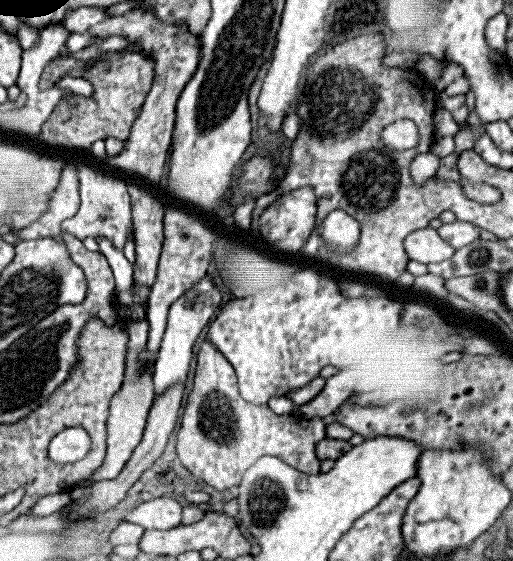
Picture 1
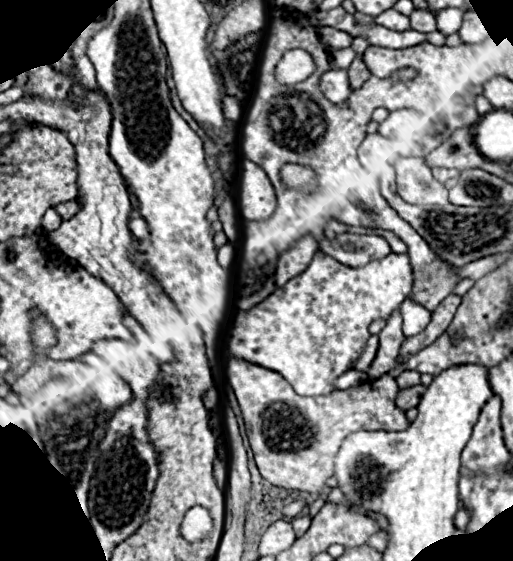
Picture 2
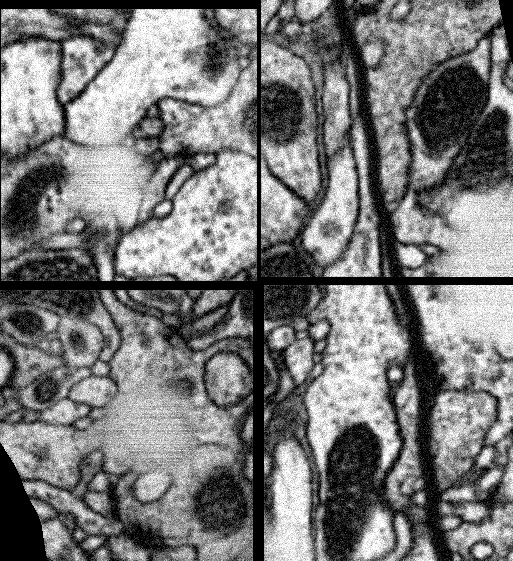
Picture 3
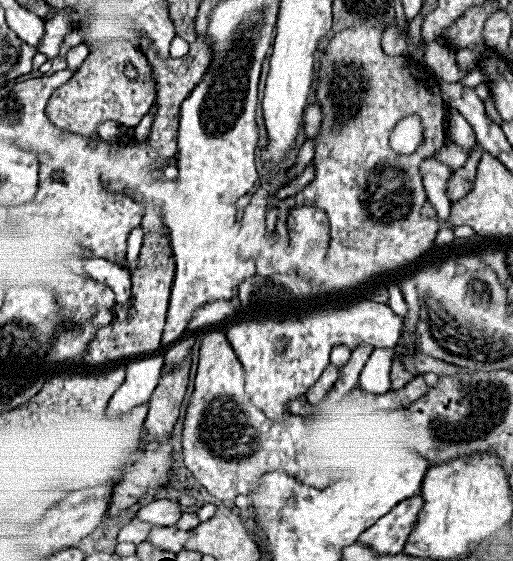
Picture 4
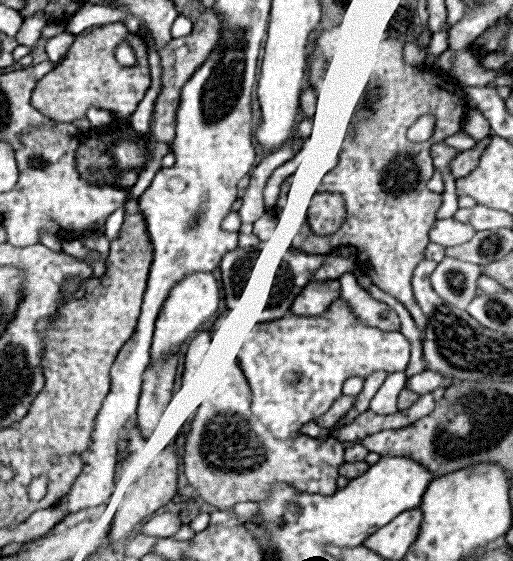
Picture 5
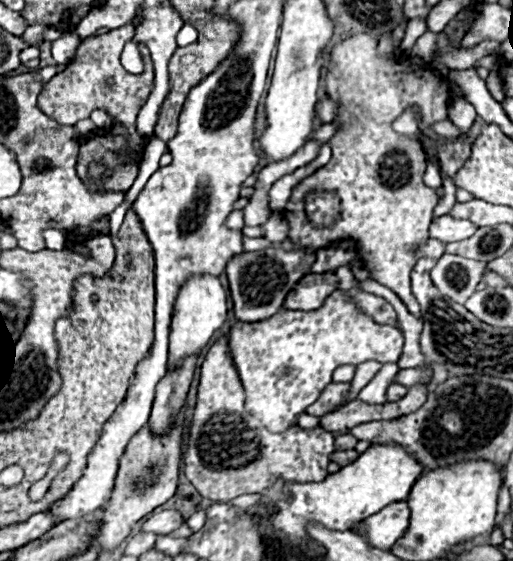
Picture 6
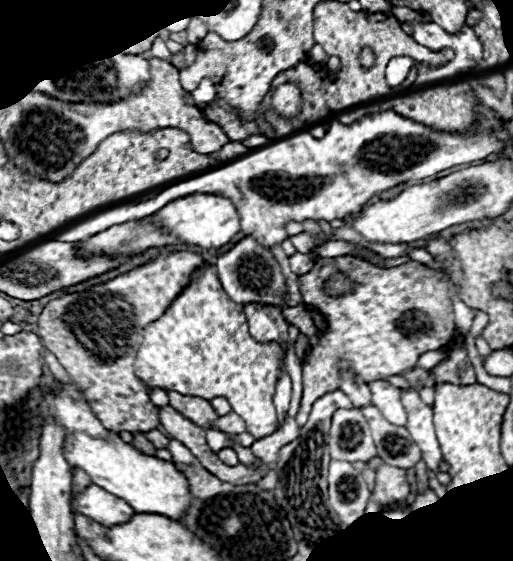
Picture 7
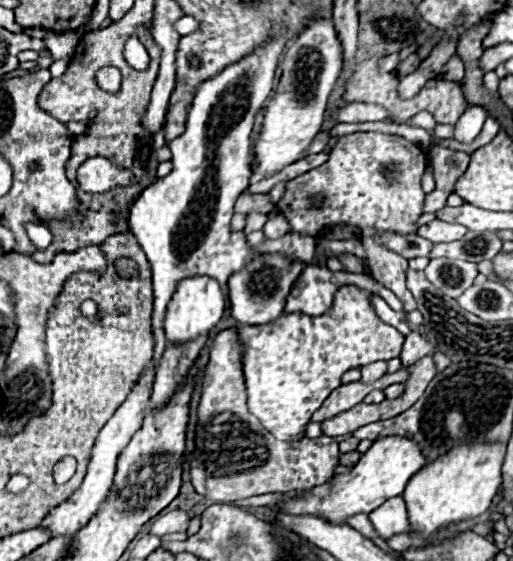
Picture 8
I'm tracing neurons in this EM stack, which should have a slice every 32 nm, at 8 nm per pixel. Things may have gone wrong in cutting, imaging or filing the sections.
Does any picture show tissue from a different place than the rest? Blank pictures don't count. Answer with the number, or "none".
none

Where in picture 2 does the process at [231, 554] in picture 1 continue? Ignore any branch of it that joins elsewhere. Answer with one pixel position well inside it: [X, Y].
[334, 524]

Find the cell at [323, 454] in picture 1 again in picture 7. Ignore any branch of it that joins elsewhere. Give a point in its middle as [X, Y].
[142, 444]

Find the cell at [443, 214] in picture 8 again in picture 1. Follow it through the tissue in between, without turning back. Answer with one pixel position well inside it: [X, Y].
[457, 235]

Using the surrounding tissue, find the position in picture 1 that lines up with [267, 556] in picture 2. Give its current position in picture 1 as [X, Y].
[139, 524]

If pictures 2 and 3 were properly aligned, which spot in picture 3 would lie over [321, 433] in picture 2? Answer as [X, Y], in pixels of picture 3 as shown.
[245, 114]

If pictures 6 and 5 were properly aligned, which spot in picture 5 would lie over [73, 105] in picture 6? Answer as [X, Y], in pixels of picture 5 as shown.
[67, 102]

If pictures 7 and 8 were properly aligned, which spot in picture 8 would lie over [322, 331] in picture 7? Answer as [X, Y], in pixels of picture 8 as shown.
[352, 236]

